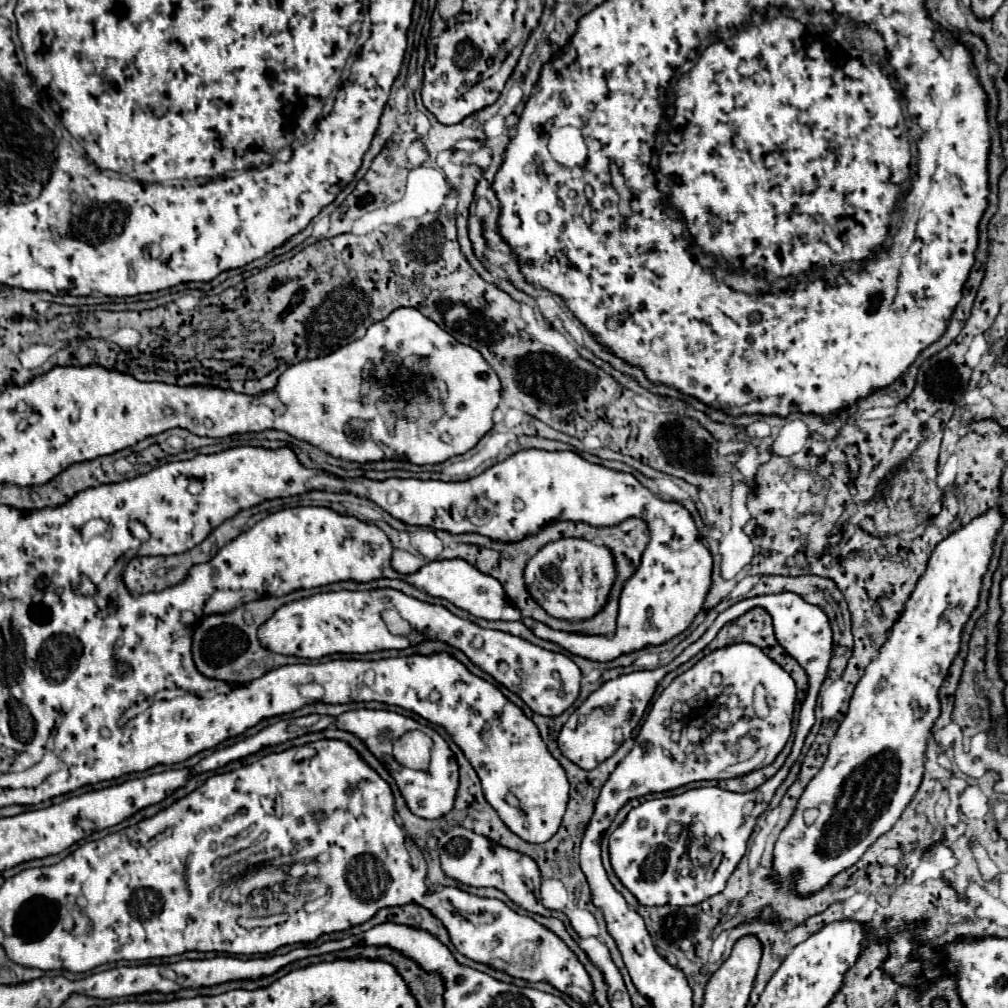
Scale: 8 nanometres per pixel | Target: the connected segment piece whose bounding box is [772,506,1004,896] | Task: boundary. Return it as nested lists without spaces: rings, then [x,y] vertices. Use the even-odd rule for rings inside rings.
[[[994,506],[936,546],[924,576],[918,580],[916,590],[906,602],[900,620],[894,624],[890,638],[880,648],[880,656],[866,668],[866,674],[856,684],[848,714],[830,744],[830,752],[822,770],[810,780],[790,824],[778,836],[774,848],[772,876],[776,882],[794,878],[796,890],[802,896],[818,892],[838,872],[856,864],[866,848],[898,822],[898,818],[918,792],[924,776],[926,746],[932,736],[930,728],[940,716],[938,688],[942,686],[948,668],[960,650],[962,628],[978,606],[982,576],[988,570],[994,540],[1002,522],[1002,512],[998,510],[998,506]],[[806,810],[816,810],[818,814],[816,820],[810,824],[804,820]]]

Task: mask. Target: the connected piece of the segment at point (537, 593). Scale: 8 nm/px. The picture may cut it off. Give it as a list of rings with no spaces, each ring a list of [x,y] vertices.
[[[560,538],[558,542],[546,544],[536,556],[530,558],[526,570],[524,570],[524,580],[530,596],[554,618],[560,620],[586,620],[598,614],[602,606],[606,604],[606,598],[614,586],[616,578],[616,566],[614,566],[614,556],[610,554],[610,548],[598,546],[590,540],[584,538]]]

